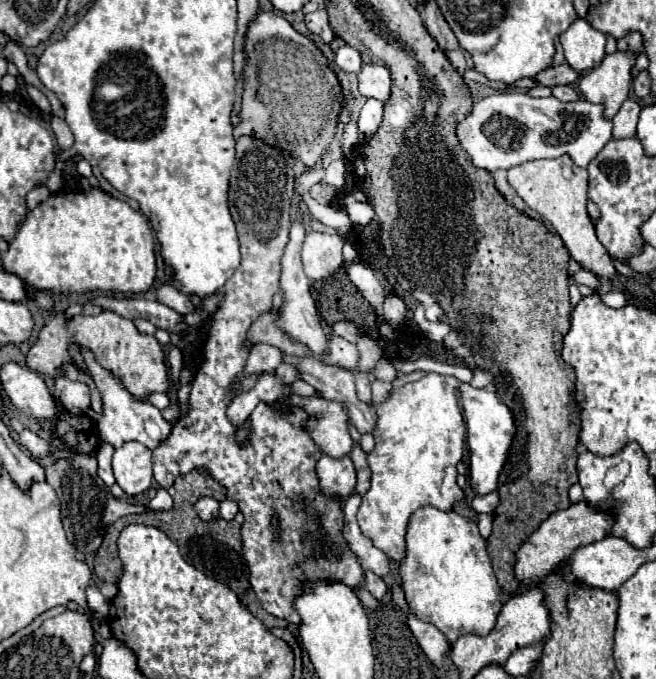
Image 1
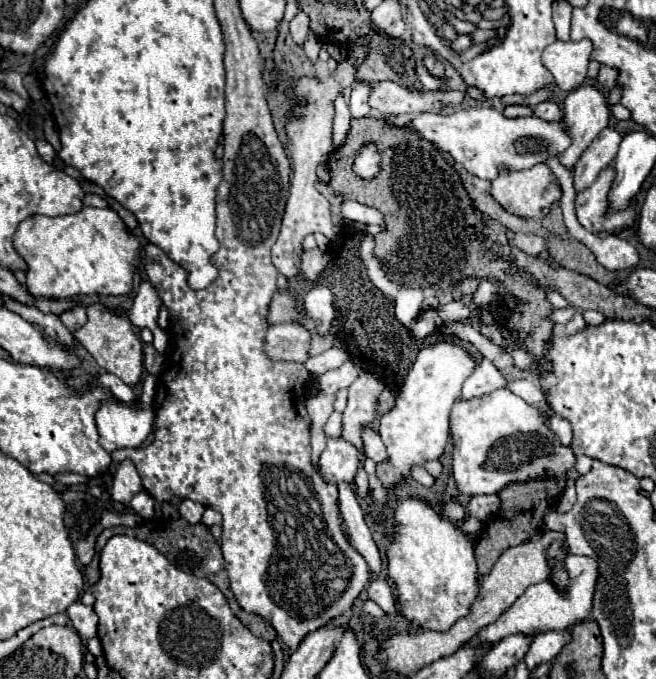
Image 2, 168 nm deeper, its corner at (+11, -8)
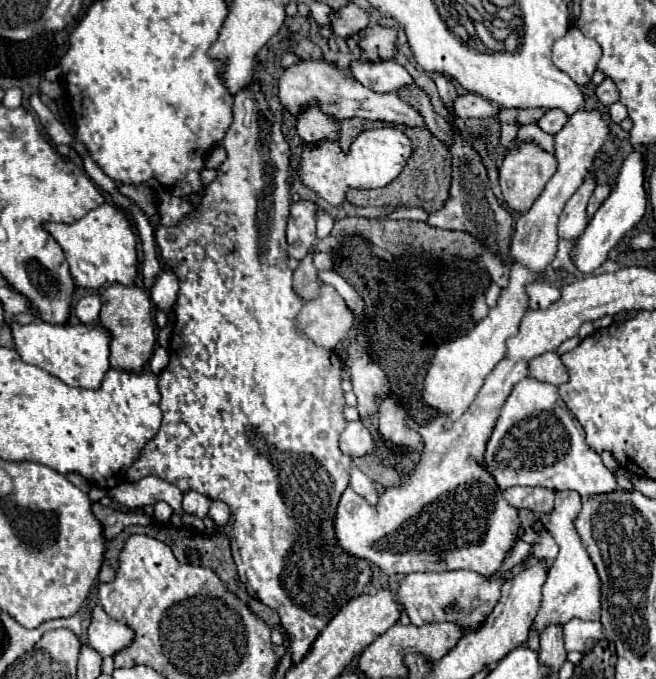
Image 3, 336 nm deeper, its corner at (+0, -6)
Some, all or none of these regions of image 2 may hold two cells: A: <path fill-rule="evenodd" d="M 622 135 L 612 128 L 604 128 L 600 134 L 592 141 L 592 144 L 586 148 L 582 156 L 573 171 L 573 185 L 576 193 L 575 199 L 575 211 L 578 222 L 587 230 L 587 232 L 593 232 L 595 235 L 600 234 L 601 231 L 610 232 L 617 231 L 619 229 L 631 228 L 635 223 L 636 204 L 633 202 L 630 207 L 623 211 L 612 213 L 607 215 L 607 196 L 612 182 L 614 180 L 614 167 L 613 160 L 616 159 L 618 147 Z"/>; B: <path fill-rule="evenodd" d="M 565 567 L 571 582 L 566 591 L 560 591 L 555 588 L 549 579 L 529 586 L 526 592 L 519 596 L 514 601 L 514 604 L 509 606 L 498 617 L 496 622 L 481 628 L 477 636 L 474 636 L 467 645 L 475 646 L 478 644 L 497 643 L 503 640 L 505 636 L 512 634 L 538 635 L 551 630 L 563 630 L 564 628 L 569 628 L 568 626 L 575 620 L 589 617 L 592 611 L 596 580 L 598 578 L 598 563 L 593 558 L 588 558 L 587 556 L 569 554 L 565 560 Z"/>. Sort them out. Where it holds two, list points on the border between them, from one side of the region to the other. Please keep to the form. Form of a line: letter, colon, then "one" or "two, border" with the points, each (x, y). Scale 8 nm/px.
A: two, border (611, 166), (606, 167), (587, 187), (576, 194)
B: one

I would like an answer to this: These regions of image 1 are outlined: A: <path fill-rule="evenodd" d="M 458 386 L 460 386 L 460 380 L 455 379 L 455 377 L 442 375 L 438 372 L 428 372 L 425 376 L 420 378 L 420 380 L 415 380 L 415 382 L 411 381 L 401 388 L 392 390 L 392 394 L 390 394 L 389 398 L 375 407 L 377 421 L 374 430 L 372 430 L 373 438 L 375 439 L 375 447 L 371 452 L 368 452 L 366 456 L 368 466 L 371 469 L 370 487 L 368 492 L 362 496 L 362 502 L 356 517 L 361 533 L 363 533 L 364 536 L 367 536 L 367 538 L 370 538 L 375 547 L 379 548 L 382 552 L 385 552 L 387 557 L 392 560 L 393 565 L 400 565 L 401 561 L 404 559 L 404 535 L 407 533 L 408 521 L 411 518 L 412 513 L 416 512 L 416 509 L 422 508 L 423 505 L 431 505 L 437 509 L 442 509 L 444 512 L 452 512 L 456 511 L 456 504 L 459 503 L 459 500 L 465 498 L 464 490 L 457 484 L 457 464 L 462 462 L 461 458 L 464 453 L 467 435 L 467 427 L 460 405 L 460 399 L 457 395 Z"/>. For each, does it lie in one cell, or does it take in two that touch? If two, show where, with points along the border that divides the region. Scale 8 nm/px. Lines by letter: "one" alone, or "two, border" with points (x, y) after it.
A: one

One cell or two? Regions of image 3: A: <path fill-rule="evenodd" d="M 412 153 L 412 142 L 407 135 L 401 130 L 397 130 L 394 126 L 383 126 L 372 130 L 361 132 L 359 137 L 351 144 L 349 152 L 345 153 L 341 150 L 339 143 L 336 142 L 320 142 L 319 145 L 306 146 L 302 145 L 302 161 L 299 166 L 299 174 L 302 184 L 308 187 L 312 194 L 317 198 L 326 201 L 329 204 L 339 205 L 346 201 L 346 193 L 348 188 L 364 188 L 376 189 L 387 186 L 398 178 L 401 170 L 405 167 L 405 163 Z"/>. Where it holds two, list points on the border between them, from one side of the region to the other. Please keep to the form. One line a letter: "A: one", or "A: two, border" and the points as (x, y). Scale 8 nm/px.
A: one

